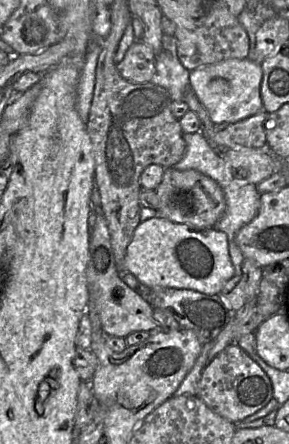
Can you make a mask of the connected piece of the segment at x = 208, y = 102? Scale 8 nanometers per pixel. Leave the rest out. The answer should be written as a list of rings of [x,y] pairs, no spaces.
[[[230,58],[192,70],[189,80],[211,121],[222,124],[235,123],[264,110],[261,98],[262,76],[261,64],[254,60]]]

